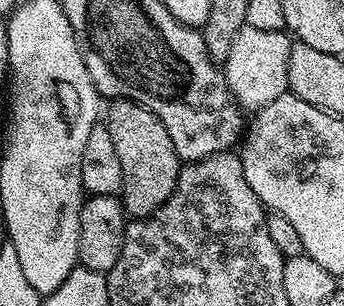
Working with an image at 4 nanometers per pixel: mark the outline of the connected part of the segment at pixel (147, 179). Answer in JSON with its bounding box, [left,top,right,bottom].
[104,99,180,218]

